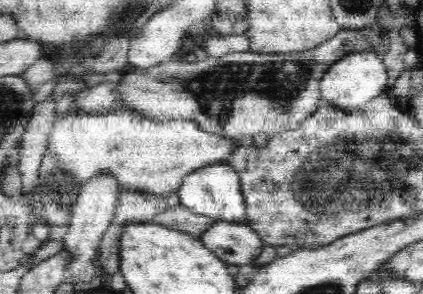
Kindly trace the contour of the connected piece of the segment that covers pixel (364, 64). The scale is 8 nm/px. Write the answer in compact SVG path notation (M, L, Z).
M371 50L348 51L340 55L321 76L320 96L323 102L345 109L361 108L370 98L388 91L387 68L382 55Z

